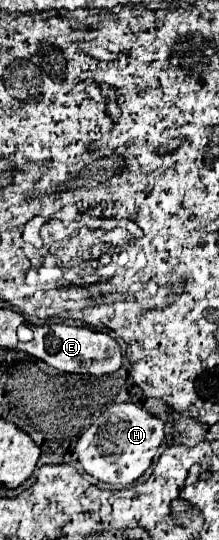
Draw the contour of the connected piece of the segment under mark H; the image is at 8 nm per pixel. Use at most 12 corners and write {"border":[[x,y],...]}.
{"border":[[134,402],[110,404],[78,436],[86,474],[128,486],[164,440]]}

